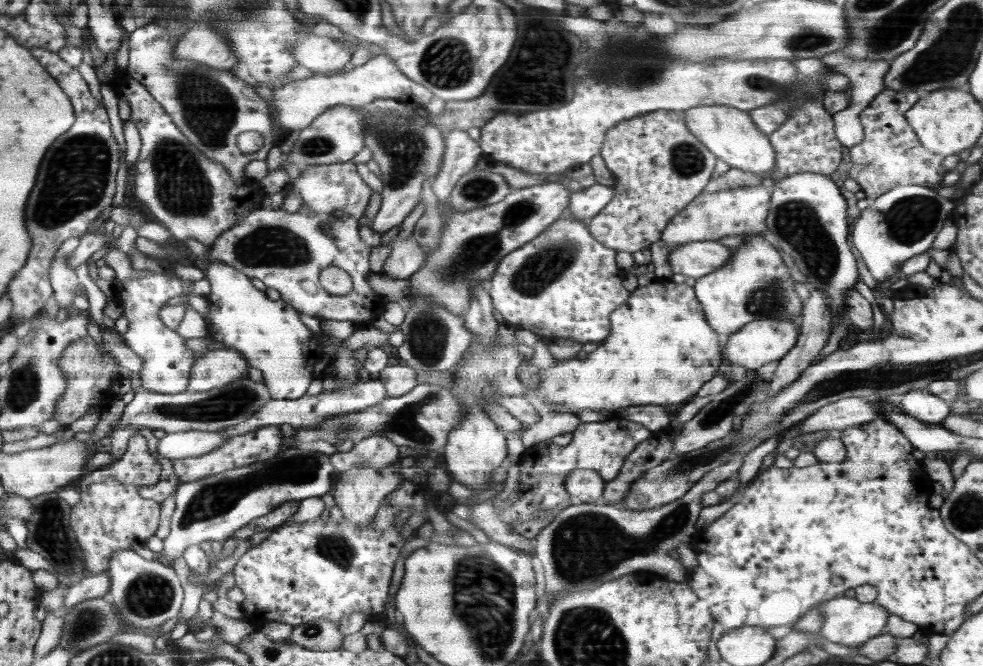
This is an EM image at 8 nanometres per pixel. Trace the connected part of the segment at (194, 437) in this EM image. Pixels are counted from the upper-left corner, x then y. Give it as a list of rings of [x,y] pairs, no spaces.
[[[189,430],[188,432],[171,432],[162,436],[157,446],[158,457],[174,462],[180,458],[200,456],[217,449],[229,439],[222,431],[200,432]]]

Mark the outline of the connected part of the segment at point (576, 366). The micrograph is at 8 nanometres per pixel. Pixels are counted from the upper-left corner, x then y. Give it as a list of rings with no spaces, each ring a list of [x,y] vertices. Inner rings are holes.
[[[657,280],[647,286],[639,286],[624,305],[612,314],[612,334],[602,341],[586,360],[558,360],[554,367],[545,369],[546,377],[537,389],[544,404],[558,404],[567,413],[586,409],[617,412],[632,404],[680,404],[697,394],[702,385],[718,374],[721,349],[717,331],[705,317],[701,302],[694,290],[686,283],[658,284]]]

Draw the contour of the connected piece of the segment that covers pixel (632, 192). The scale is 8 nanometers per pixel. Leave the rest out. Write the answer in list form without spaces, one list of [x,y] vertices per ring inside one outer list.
[[[655,110],[618,124],[606,136],[601,156],[616,179],[614,196],[596,216],[587,221],[587,229],[602,245],[632,253],[649,249],[661,239],[666,225],[703,192],[716,164],[716,155],[689,131],[684,117],[671,110]]]

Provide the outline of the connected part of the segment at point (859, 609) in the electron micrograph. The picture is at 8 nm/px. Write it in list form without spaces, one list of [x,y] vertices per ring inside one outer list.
[[[848,596],[830,600],[817,609],[823,616],[818,633],[830,642],[855,647],[880,636],[889,615],[881,604],[860,603]]]

